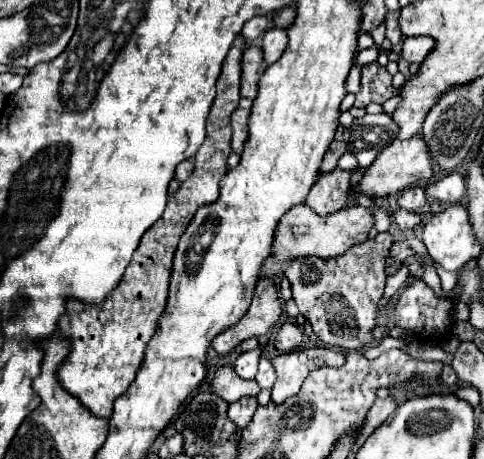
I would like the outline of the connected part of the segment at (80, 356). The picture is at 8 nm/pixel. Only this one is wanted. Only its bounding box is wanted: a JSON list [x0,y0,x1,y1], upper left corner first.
[57,36,245,420]

